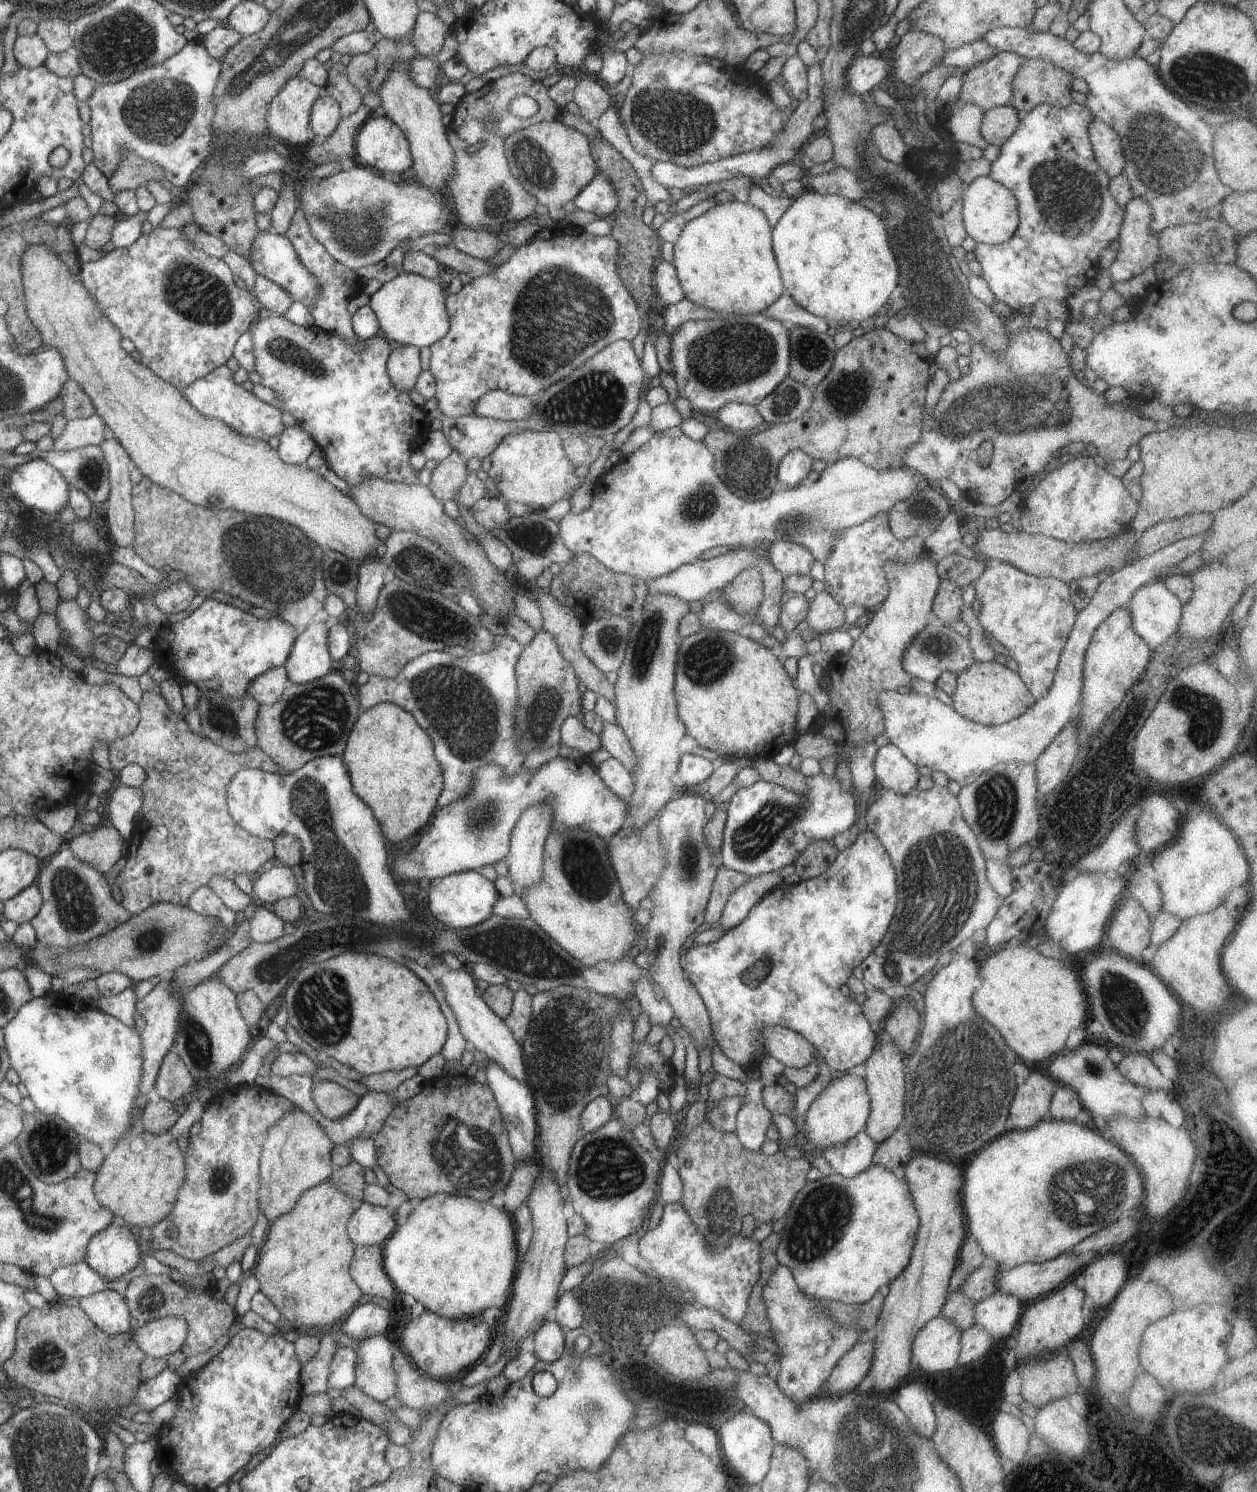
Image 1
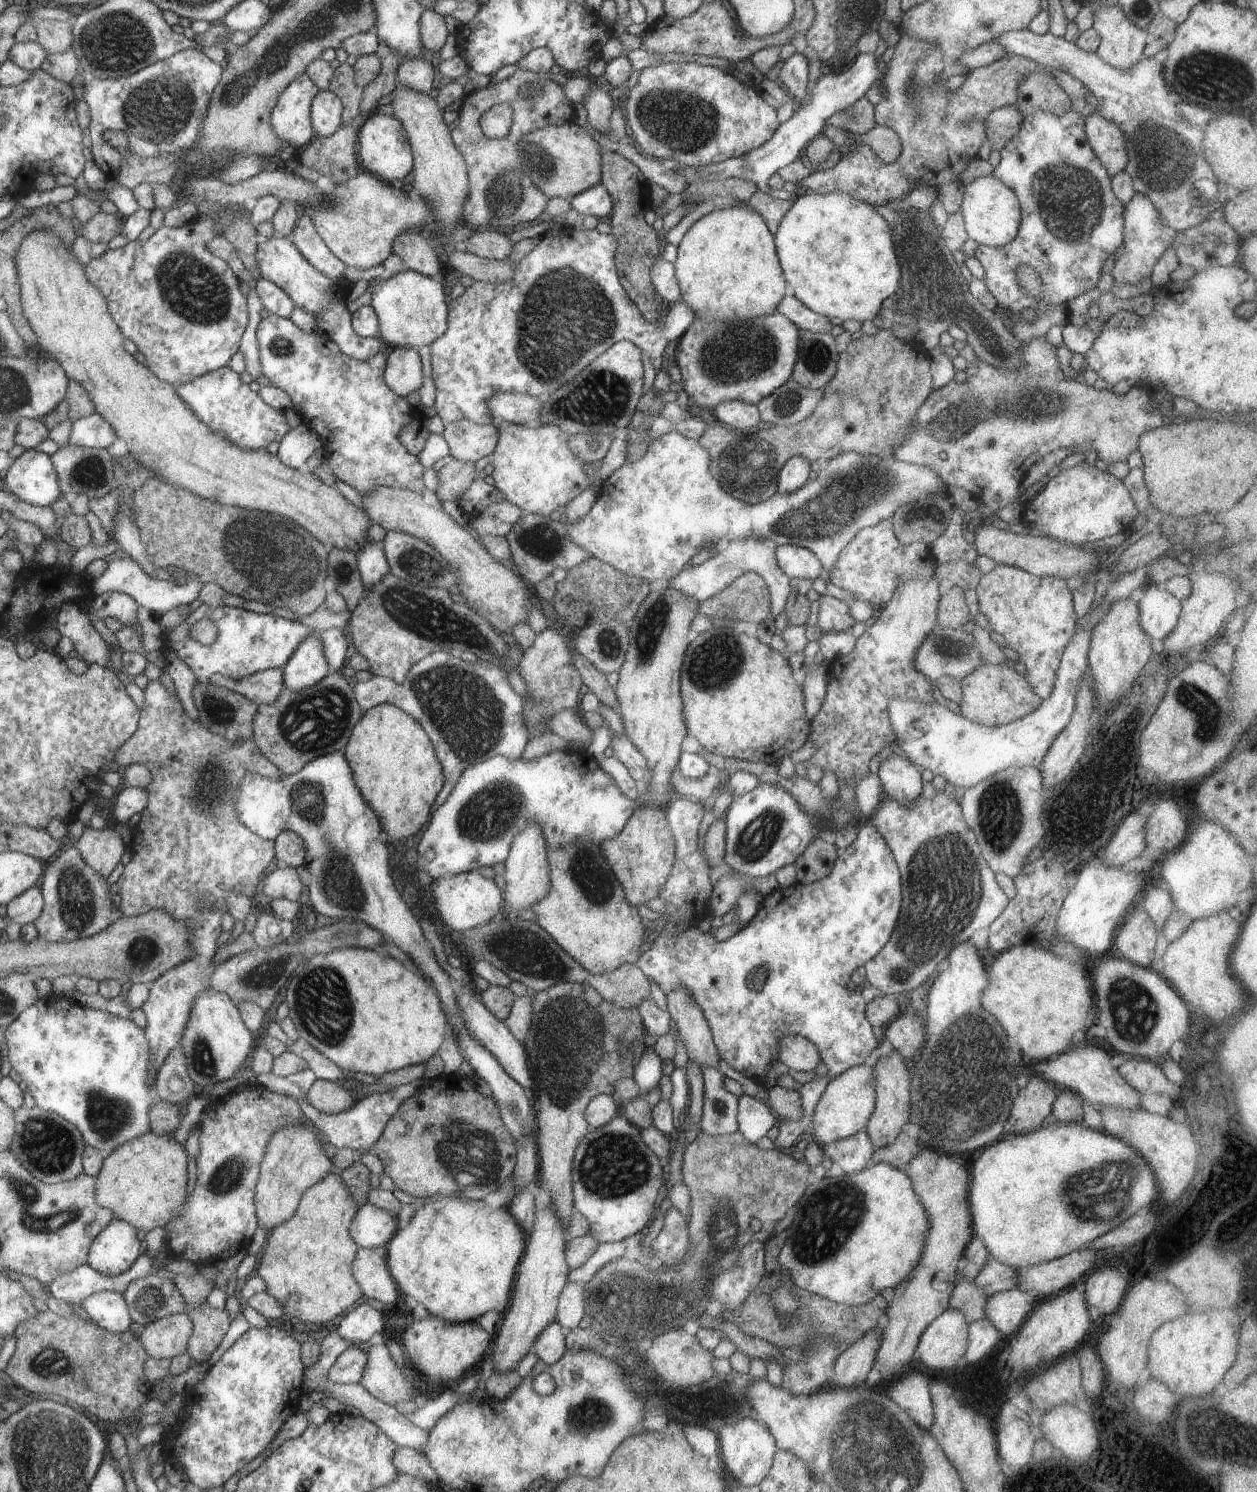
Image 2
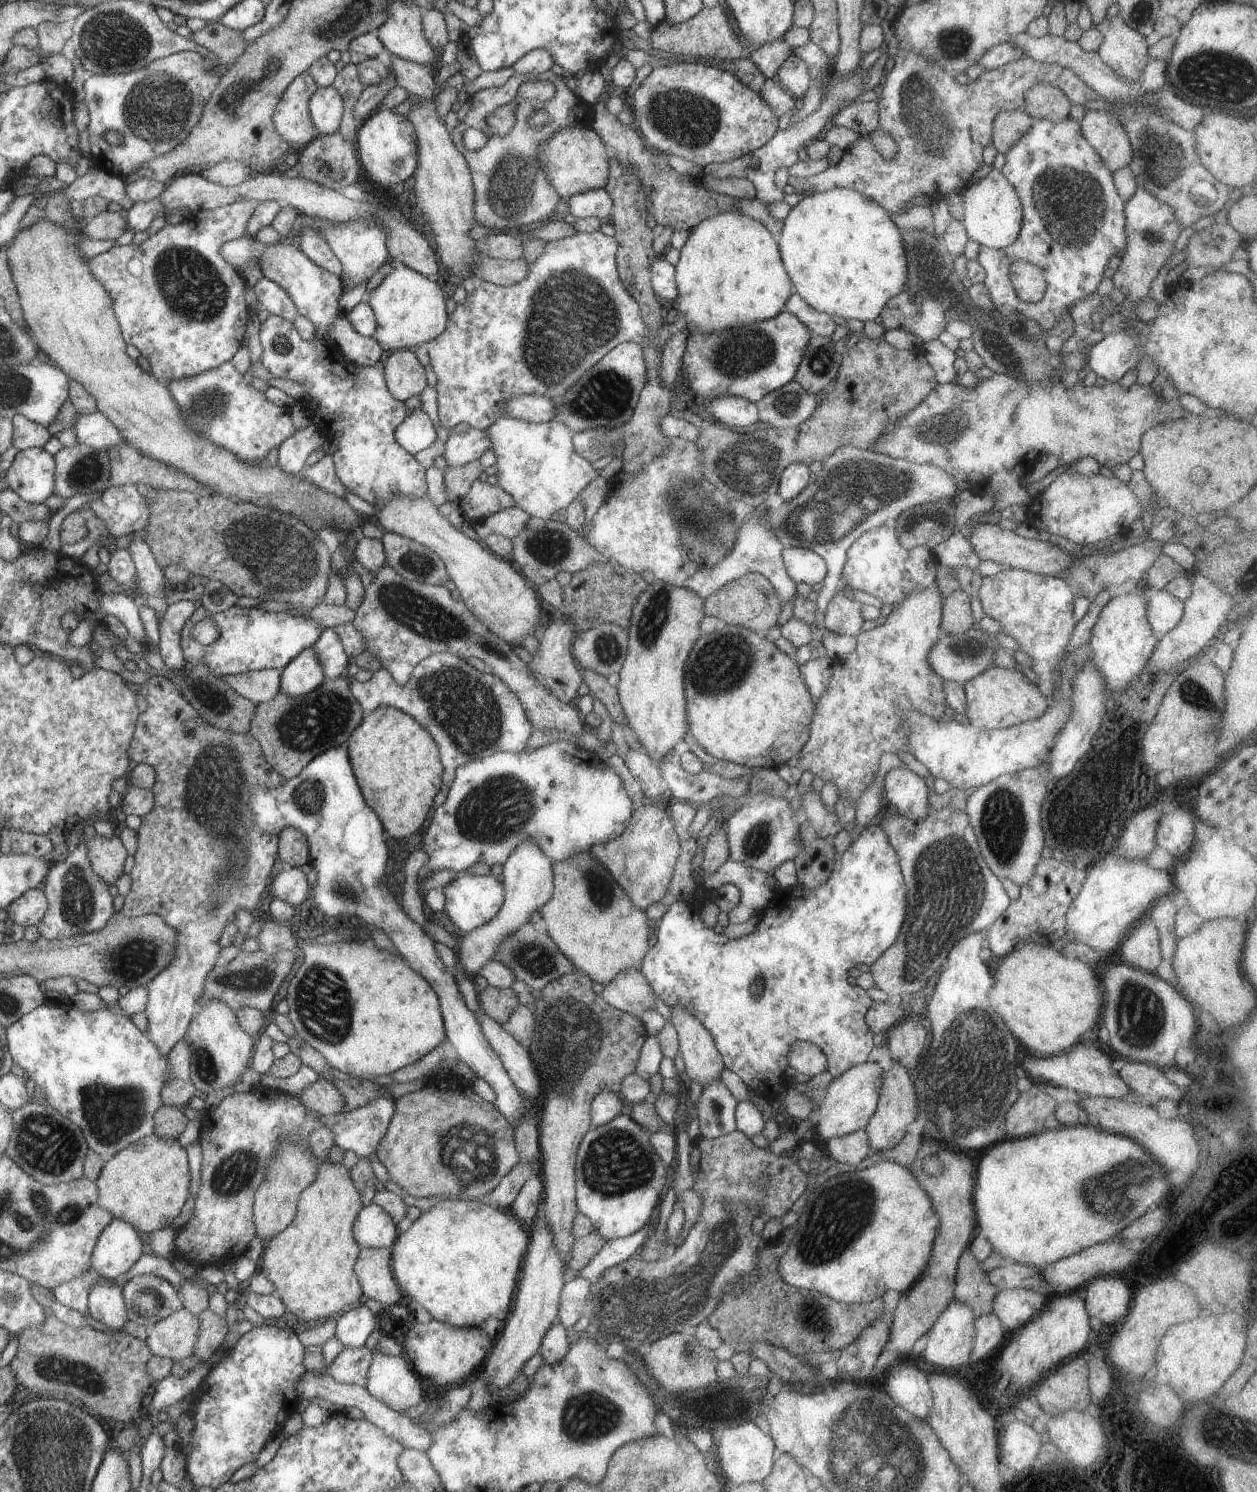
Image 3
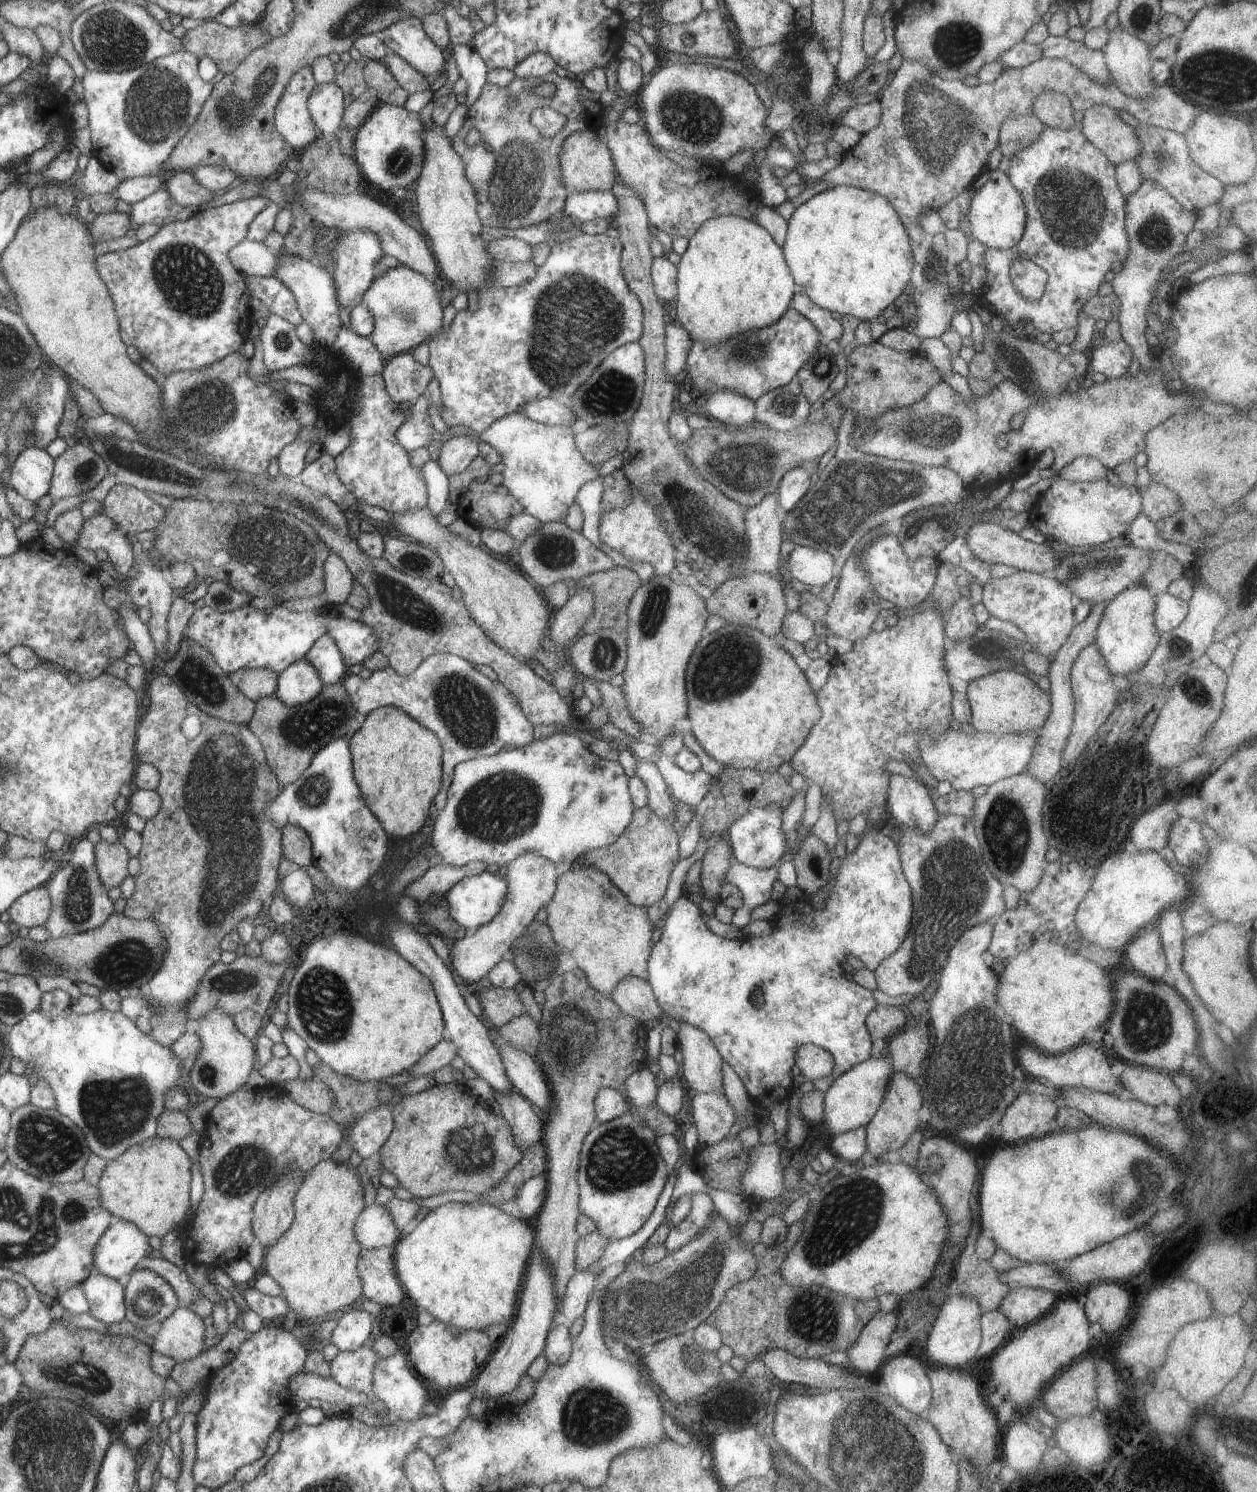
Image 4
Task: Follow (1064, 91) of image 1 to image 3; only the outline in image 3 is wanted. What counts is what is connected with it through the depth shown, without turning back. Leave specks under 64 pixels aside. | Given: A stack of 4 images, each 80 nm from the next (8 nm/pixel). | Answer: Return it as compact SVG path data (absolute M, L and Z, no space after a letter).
M1045 83L1032 86L1024 104L1024 111L1029 117L1050 119L1051 122L1062 122L1069 118L1072 108L1071 101L1062 90Z

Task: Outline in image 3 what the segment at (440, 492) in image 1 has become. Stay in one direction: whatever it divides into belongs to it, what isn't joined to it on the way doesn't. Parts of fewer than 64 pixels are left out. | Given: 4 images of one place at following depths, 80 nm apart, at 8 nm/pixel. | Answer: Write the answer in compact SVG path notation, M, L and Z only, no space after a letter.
M479 460L471 461L465 466L446 466L444 476L444 499L458 502L472 487L472 484L482 476L482 468Z

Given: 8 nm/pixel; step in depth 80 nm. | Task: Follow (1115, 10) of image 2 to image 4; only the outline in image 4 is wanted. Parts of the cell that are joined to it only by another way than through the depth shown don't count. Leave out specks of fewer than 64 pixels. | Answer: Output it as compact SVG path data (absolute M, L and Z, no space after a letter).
M1118 24L1108 32L1108 42L1101 49L1101 54L1115 86L1124 94L1132 98L1146 98L1154 90L1150 74L1154 60L1144 40L1135 38Z

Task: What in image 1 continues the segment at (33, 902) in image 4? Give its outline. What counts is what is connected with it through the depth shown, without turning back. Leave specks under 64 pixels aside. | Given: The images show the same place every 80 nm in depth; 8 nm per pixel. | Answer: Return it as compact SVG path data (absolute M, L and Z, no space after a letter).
M36 883L30 884L28 888L16 894L14 898L4 902L4 913L6 920L16 922L18 925L30 923L30 920L38 914L43 900Z

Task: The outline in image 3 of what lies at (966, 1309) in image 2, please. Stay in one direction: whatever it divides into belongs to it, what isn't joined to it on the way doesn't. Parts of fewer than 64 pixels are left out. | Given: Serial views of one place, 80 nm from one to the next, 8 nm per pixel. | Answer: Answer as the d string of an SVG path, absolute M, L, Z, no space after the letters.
M967 1247L957 1265L954 1299L957 1302L969 1305L975 1313L975 1317L978 1318L993 1312L993 1305L999 1292L1000 1290L990 1283L989 1274L982 1270L980 1262L976 1260L971 1249Z

